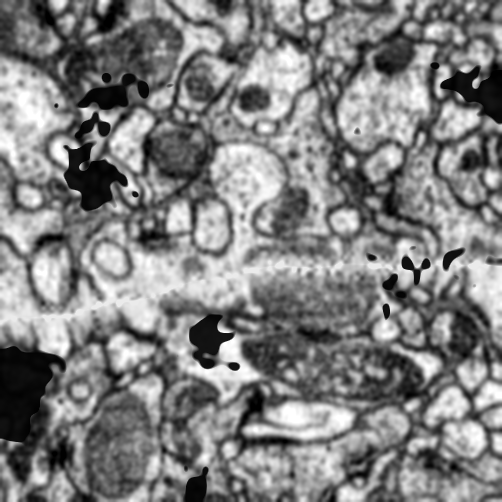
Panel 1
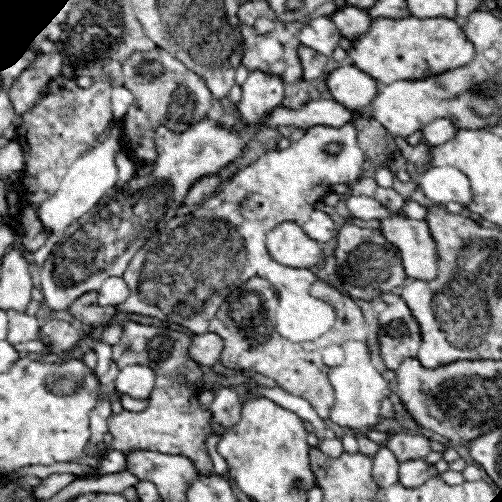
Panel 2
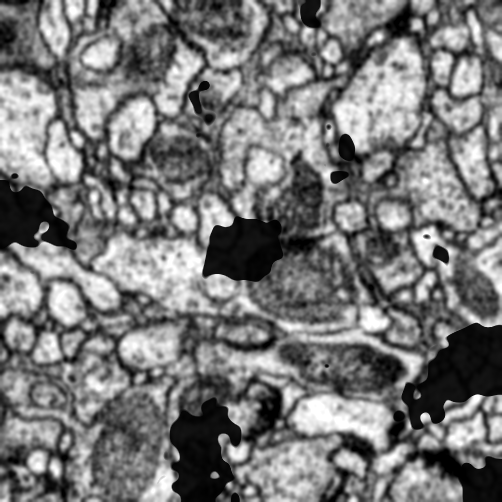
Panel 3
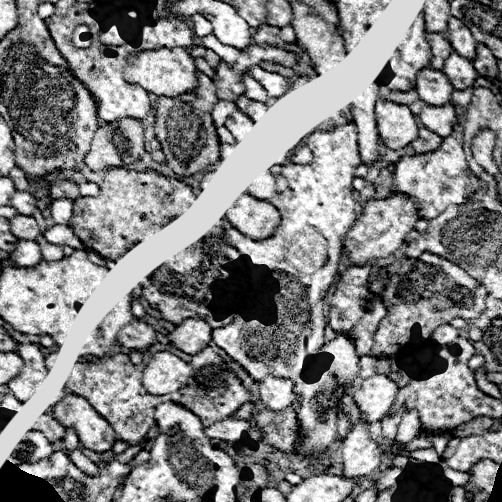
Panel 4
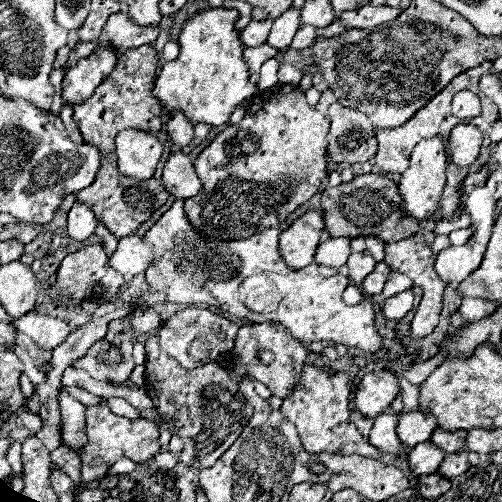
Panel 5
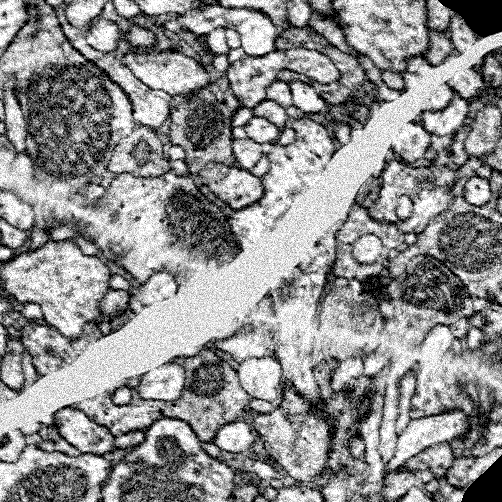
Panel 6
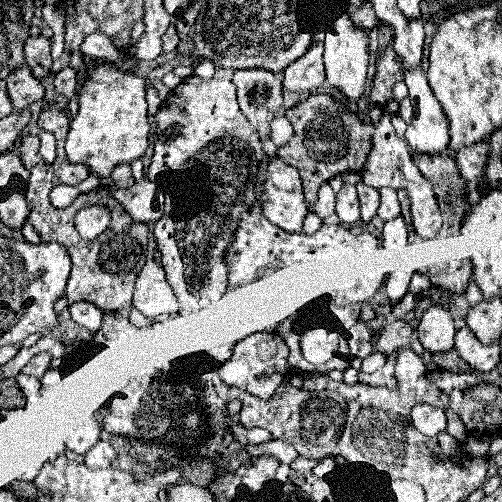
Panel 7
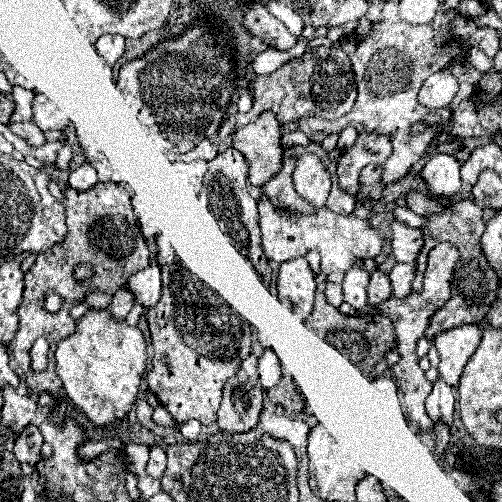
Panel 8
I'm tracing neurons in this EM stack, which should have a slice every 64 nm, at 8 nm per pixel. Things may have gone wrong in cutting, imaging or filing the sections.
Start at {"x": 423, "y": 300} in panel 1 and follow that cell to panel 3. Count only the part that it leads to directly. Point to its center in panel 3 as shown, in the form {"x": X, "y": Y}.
{"x": 405, "y": 297}

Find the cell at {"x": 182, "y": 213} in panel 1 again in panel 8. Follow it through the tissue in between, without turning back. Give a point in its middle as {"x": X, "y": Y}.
{"x": 333, "y": 296}

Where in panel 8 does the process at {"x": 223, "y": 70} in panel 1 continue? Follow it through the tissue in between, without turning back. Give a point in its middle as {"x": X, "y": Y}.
{"x": 240, "y": 408}

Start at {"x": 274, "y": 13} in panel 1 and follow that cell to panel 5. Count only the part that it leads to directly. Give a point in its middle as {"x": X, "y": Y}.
{"x": 367, "y": 16}

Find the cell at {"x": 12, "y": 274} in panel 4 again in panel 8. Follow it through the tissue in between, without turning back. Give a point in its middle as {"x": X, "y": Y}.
{"x": 100, "y": 366}

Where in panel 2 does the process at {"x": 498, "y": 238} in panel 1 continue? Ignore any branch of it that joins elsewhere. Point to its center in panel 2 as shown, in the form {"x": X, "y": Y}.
{"x": 173, "y": 422}

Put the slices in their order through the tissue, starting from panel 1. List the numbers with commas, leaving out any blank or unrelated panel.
1, 2, 3, 4, 5, 6, 7, 8

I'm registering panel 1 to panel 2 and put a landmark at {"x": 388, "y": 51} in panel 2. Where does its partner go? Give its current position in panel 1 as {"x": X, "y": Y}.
{"x": 1, "y": 281}

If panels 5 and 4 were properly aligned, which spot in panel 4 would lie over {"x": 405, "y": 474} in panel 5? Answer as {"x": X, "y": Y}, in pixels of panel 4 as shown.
{"x": 475, "y": 94}

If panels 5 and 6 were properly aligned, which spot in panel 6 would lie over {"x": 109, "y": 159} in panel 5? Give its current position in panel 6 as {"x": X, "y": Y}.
{"x": 162, "y": 406}

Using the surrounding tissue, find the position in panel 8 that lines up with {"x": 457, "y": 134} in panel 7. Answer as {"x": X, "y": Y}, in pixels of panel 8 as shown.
{"x": 484, "y": 336}

